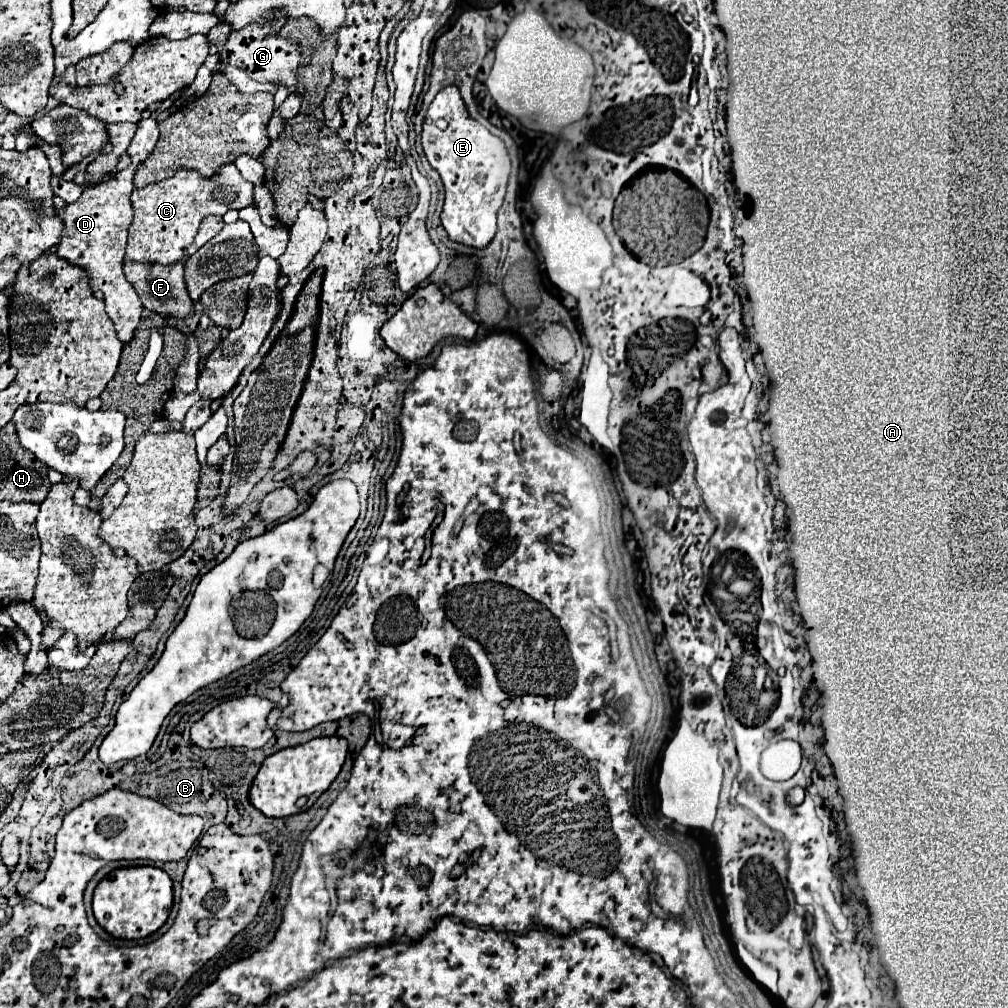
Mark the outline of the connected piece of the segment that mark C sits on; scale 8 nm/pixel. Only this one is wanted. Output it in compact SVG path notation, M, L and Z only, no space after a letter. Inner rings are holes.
M225 164L211 178L201 178L195 170L177 170L173 178L135 188L131 194L135 210L133 224L129 228L129 242L125 260L171 264L183 258L185 246L193 242L201 220L207 214L223 216L227 210L241 210L253 204L253 184L247 182L235 164Z

